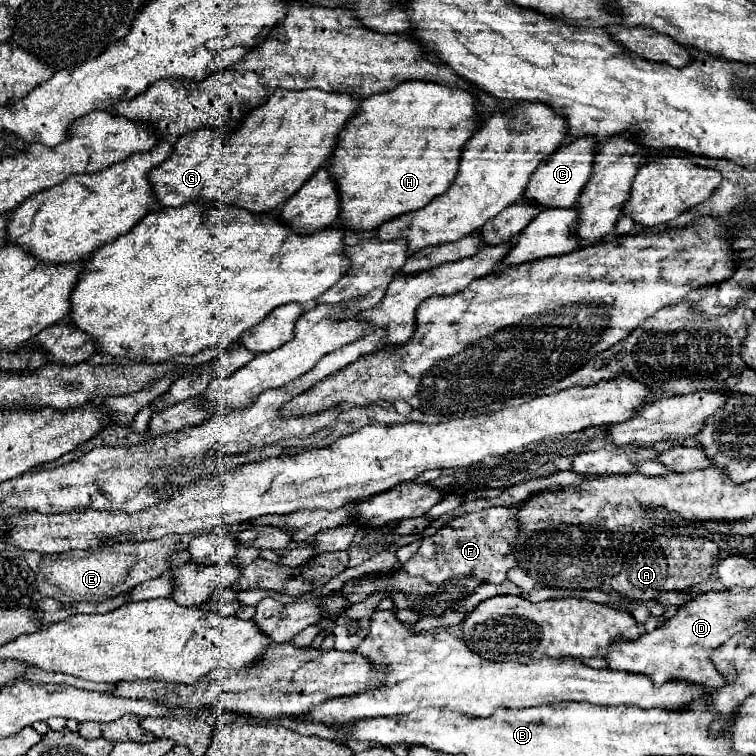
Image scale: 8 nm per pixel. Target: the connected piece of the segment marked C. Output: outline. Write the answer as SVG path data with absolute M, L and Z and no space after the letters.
M582 136L566 146L560 146L554 154L550 154L548 158L544 158L544 162L540 162L540 166L536 168L536 172L528 182L528 190L524 192L524 198L540 206L574 206L584 186L592 178L596 144L598 144L596 138Z

